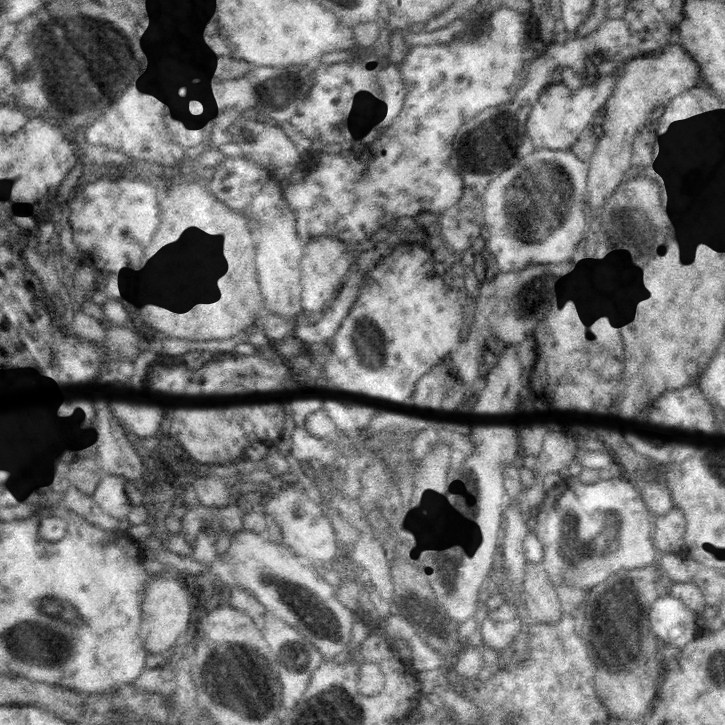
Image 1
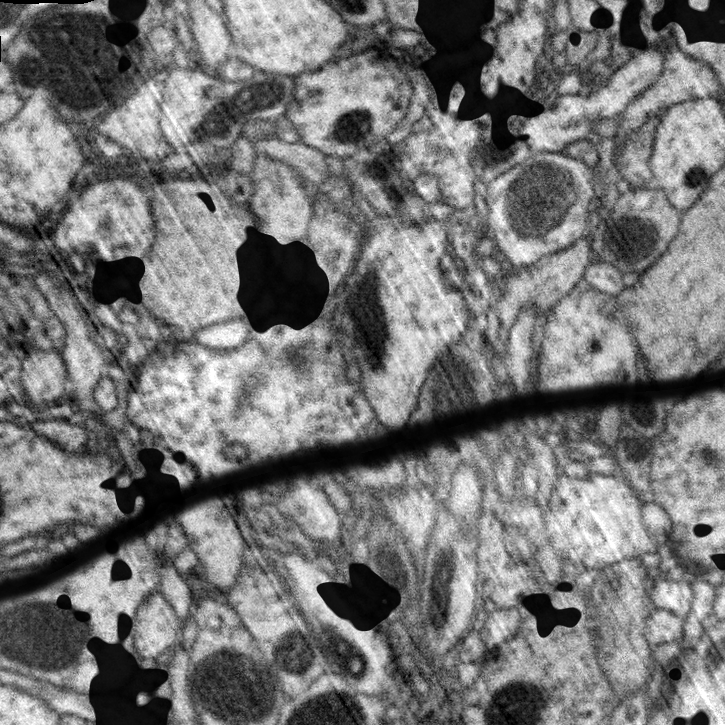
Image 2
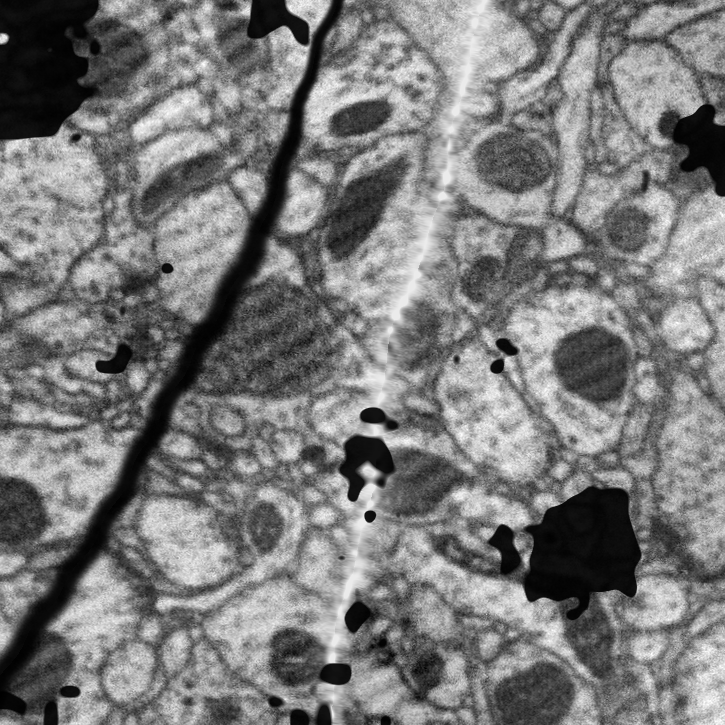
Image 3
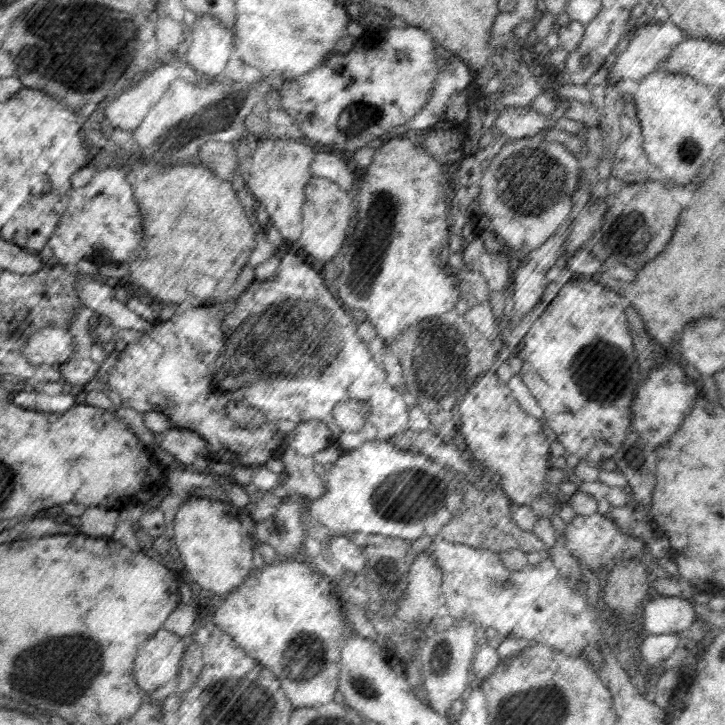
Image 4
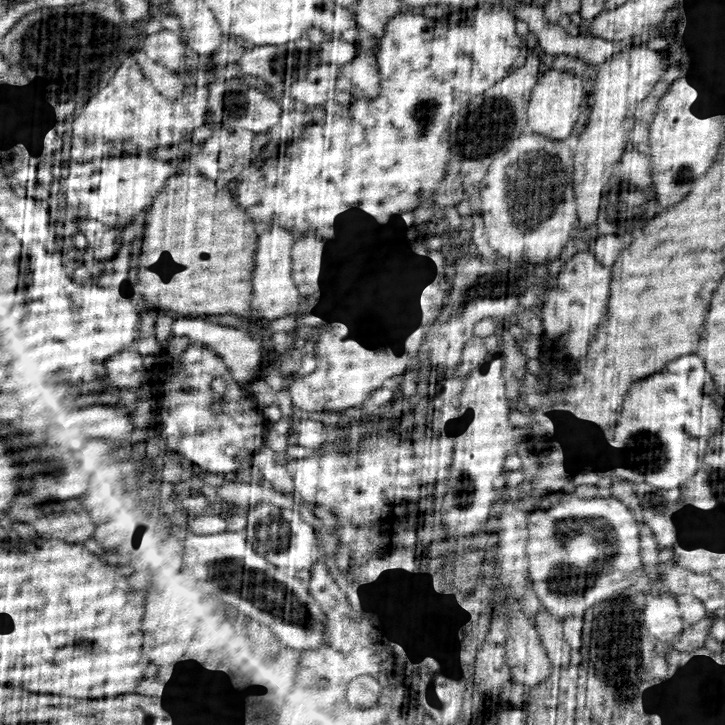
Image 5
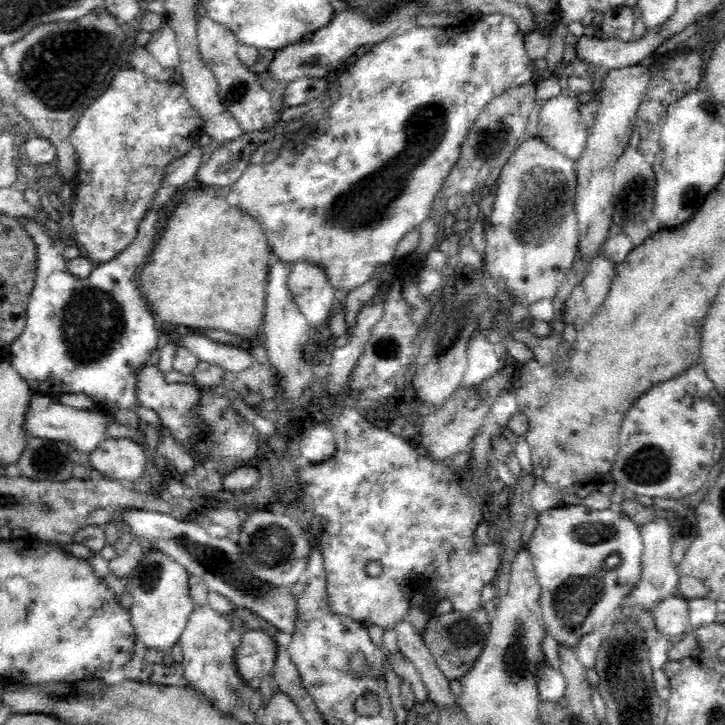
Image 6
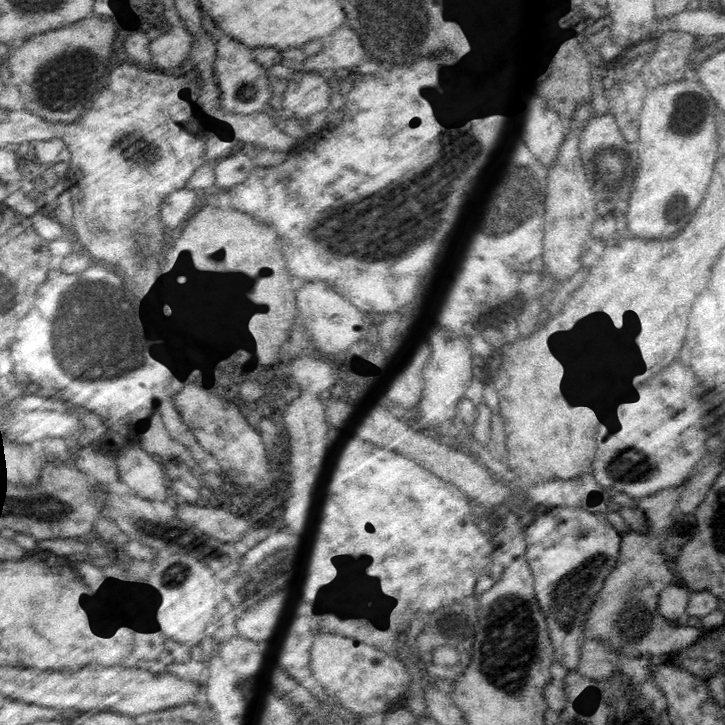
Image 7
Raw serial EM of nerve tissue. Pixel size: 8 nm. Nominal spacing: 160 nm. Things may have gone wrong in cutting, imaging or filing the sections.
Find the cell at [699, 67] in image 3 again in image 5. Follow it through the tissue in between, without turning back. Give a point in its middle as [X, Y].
[625, 80]

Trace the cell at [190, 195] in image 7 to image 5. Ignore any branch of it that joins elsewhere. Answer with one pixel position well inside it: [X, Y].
[73, 329]

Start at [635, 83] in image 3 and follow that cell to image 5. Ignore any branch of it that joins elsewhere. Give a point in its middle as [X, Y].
[684, 135]

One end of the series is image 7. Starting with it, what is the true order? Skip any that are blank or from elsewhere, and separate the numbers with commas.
7, 6, 5, 1, 2, 4, 3

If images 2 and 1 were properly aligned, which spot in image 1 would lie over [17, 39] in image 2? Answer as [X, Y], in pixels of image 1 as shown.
[15, 37]

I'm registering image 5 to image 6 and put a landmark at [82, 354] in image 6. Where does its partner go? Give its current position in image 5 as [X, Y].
[76, 347]

